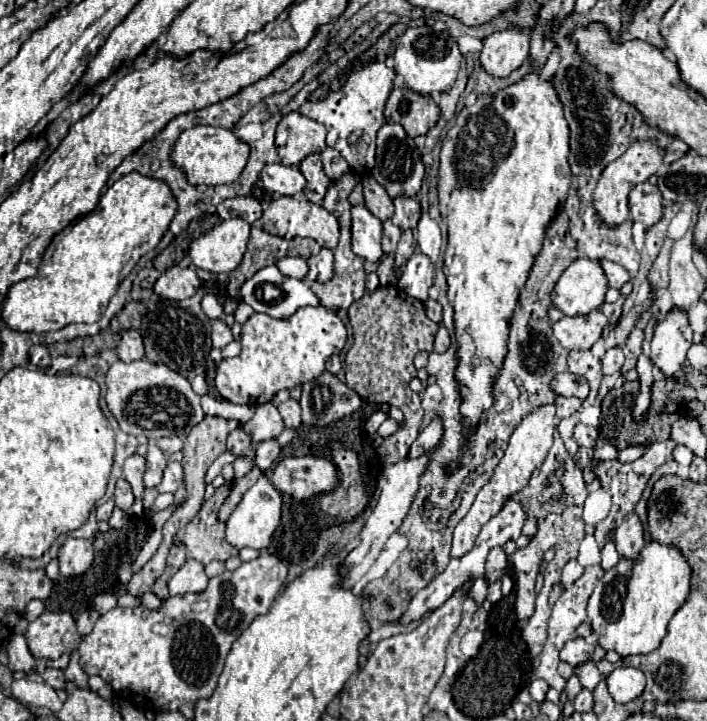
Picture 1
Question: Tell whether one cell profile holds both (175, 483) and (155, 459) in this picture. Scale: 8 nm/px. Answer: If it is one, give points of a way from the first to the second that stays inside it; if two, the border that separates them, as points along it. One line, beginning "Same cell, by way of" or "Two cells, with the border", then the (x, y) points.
Two cells, with the border (156, 488), (160, 484), (160, 481), (162, 480), (164, 469), (166, 469), (166, 467), (168, 466), (169, 460)

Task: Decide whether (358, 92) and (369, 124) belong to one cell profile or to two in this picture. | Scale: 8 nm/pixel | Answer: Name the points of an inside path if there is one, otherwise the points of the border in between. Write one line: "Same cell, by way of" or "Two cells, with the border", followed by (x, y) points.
Same cell, by way of (360, 117)

